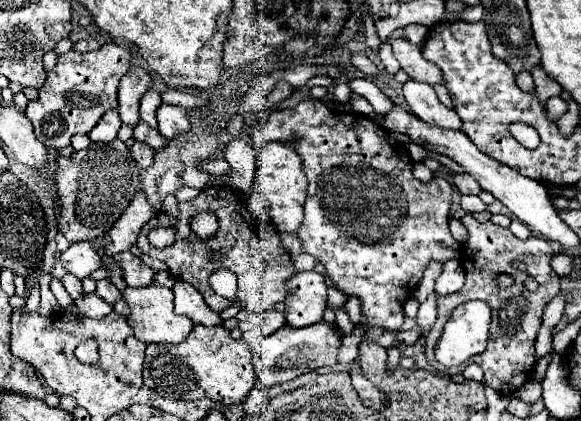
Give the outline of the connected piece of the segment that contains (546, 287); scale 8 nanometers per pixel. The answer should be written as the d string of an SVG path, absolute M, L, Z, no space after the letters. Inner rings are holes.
M469 213L461 219L461 223L469 231L469 239L465 241L463 251L461 251L461 265L465 269L465 285L461 291L449 295L449 297L439 297L439 301L437 301L439 315L437 315L433 329L427 335L427 345L425 345L427 359L431 365L437 367L437 361L433 357L433 347L437 345L437 339L441 337L441 329L443 329L445 321L449 319L449 313L465 301L483 299L491 307L489 343L487 343L487 349L481 355L471 357L469 363L477 363L485 371L485 381L489 387L493 387L495 391L499 391L503 395L511 395L511 393L515 393L515 389L519 389L529 379L531 369L537 363L533 345L535 345L535 337L537 337L537 331L543 321L543 309L559 293L559 277L551 269L551 257L555 255L555 247L551 247L551 243L547 243L545 239L539 239L539 237L521 241L509 229L503 229L491 221L479 223ZM507 247L513 247L513 259L521 259L527 263L527 273L521 273L511 267ZM501 273L517 277L517 283L513 283L509 289L501 289L497 285L497 275L501 275ZM529 275L539 277L537 279L539 289L533 293L523 287L523 279Z

